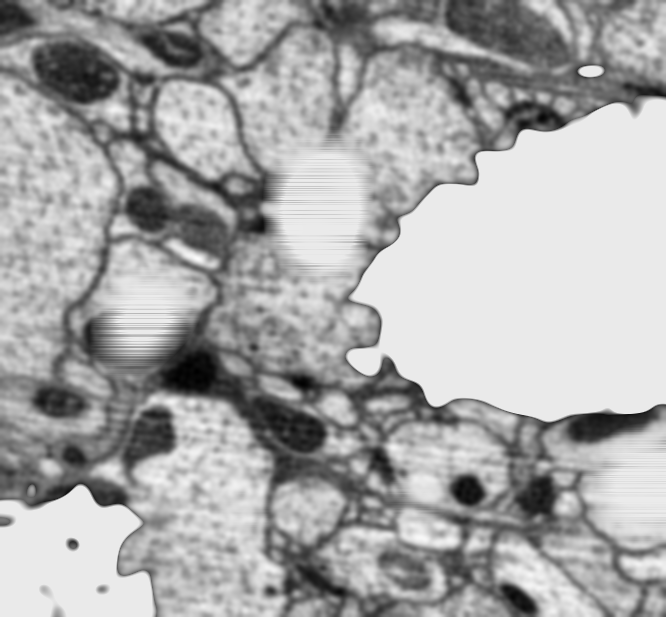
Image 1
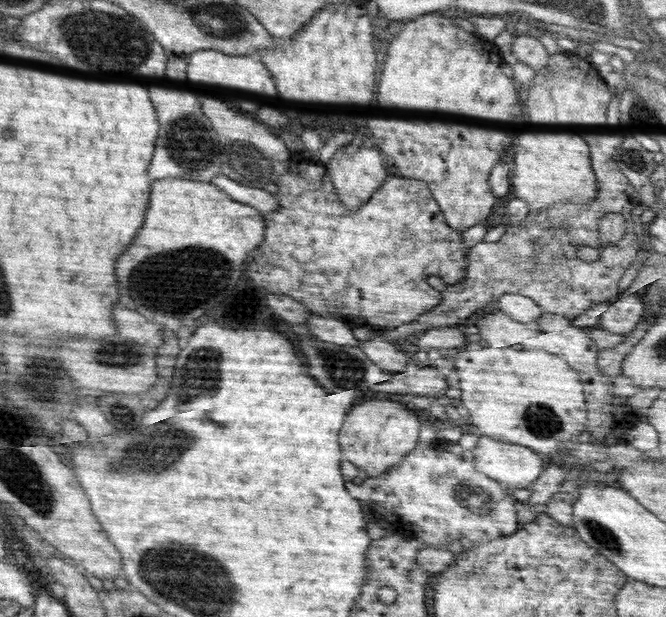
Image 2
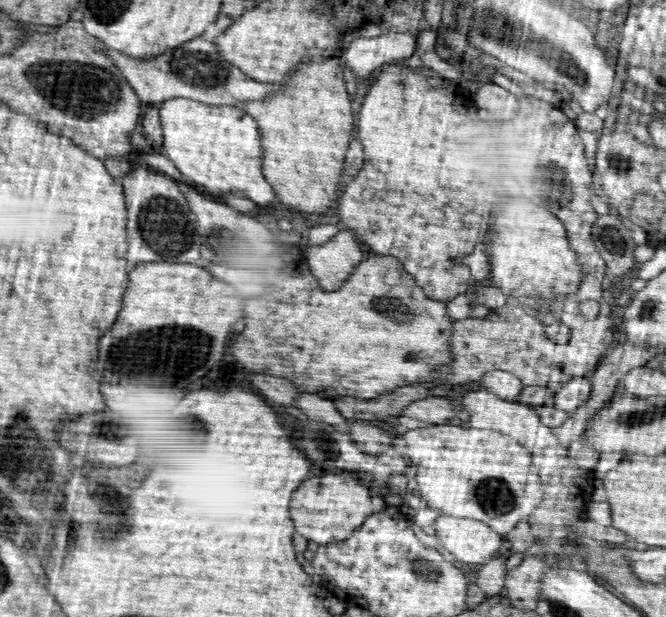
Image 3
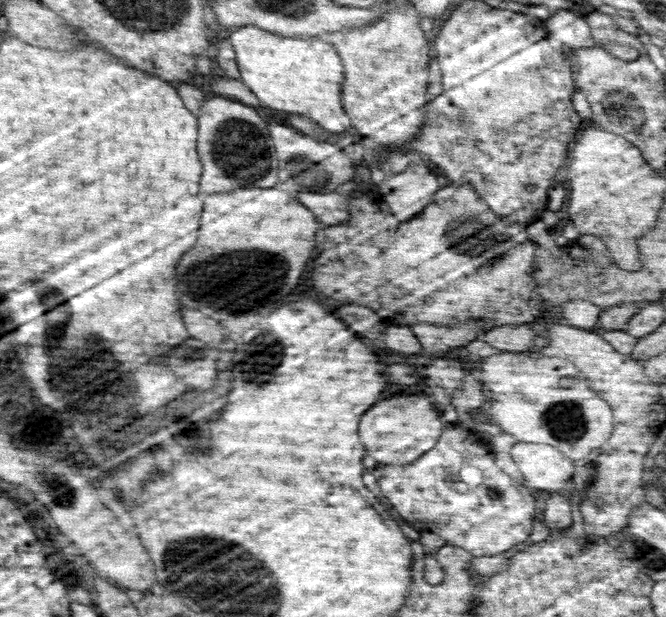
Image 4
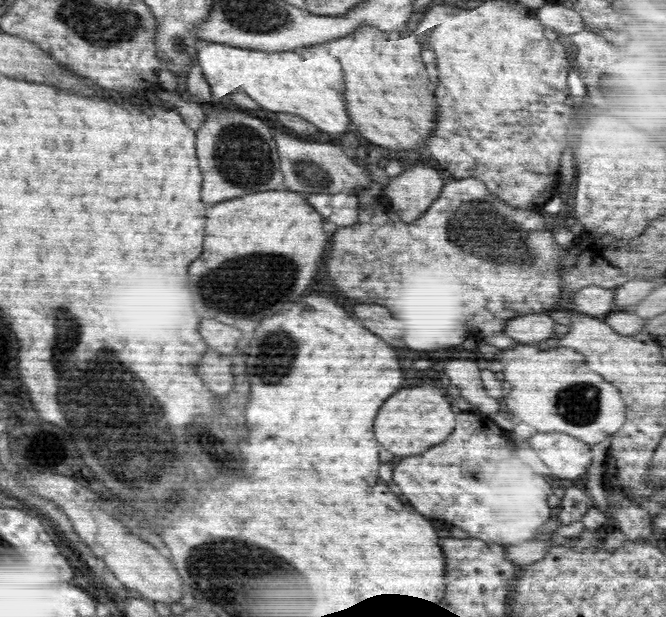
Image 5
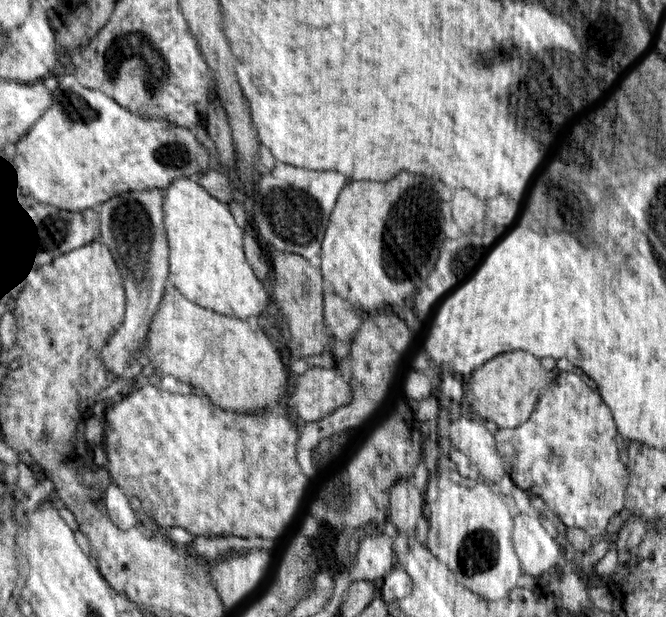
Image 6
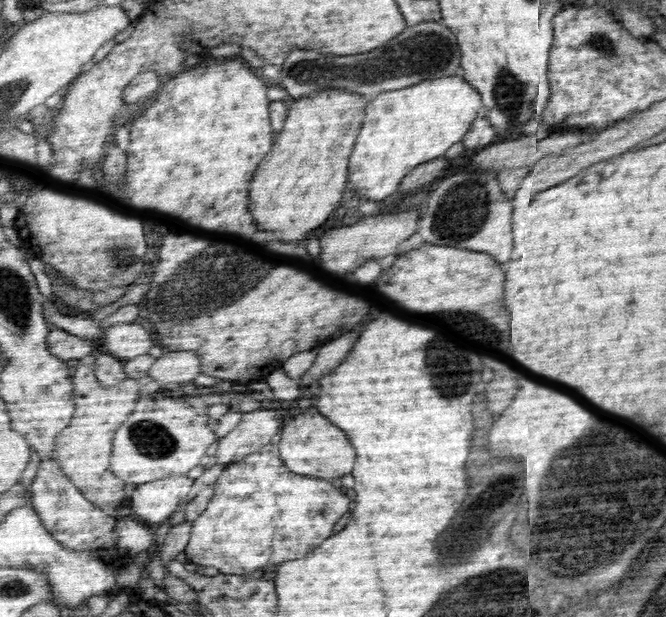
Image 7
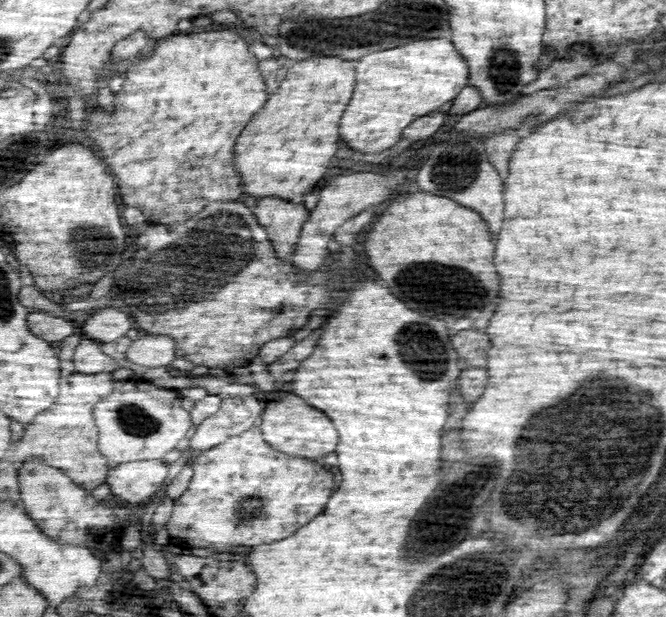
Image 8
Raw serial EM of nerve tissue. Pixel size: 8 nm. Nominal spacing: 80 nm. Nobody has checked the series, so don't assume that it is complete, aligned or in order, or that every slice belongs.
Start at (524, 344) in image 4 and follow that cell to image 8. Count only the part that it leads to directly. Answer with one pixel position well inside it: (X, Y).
(149, 351)

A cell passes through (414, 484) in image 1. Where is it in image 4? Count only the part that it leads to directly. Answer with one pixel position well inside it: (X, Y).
(545, 401)

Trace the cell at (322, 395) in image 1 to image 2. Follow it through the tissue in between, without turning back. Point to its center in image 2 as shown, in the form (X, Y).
(385, 356)

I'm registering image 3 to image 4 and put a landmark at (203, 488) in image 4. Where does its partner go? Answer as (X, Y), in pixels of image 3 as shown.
(133, 565)

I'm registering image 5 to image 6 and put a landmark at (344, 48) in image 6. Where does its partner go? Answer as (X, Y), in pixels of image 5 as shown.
(78, 196)

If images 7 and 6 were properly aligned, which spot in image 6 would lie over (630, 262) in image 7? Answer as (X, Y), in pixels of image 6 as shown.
(348, 58)

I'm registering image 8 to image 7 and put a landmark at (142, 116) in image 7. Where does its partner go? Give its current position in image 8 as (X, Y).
(137, 71)

